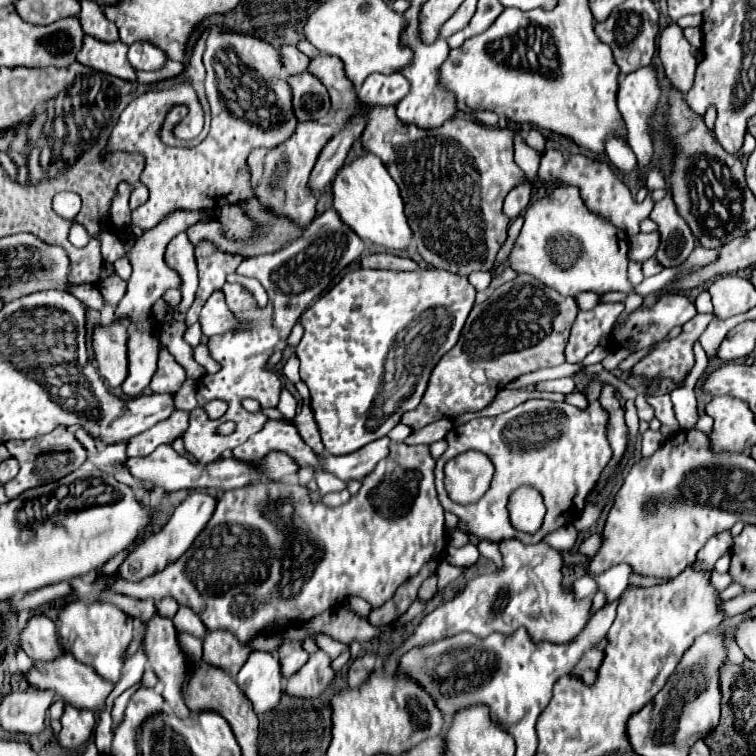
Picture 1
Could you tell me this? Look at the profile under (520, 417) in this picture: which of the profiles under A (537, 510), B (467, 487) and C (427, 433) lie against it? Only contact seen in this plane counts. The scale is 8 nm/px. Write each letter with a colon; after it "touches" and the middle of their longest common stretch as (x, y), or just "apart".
A: touches (543, 503)
B: touches (490, 481)
C: touches (448, 431)

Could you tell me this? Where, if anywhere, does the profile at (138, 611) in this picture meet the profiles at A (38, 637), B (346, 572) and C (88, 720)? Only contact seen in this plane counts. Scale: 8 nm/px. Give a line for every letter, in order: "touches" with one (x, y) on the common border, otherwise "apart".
A: apart
B: touches (128, 596)
C: apart

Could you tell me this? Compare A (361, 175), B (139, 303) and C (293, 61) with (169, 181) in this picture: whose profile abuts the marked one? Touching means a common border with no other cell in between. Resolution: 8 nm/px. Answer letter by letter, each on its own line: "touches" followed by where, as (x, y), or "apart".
A: apart
B: touches (173, 212)
C: touches (281, 62)

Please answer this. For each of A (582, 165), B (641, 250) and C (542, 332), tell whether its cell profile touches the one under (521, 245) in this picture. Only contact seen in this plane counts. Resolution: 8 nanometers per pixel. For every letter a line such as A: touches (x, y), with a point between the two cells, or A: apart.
A: touches (594, 211)
B: touches (628, 249)
C: touches (546, 284)

